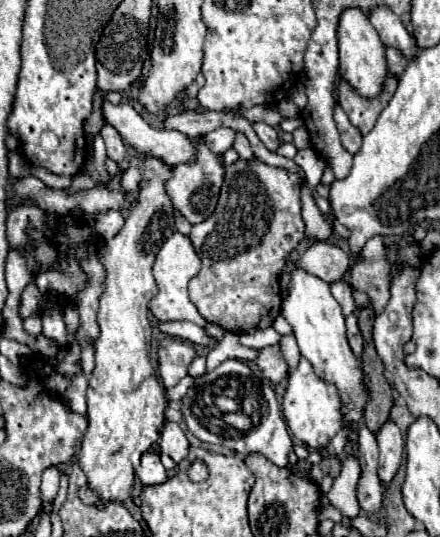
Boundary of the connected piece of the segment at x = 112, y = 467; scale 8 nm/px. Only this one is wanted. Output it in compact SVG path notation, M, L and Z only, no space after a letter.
M139 155L139 159L139 197L127 211L121 231L105 239L99 249L99 261L105 267L105 289L99 297L99 337L95 341L95 367L87 389L89 427L77 455L89 487L101 493L97 505L125 501L131 495L134 465L159 439L167 407L167 397L149 359L151 319L147 303L157 295L151 271L155 255L175 233L175 207L165 193L165 183L173 177L173 165L151 155Z

